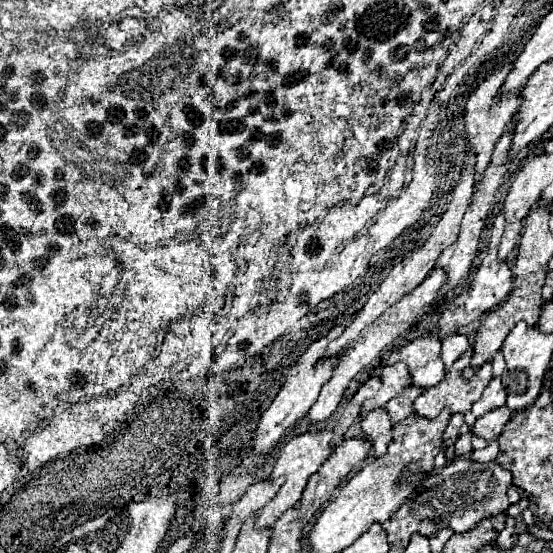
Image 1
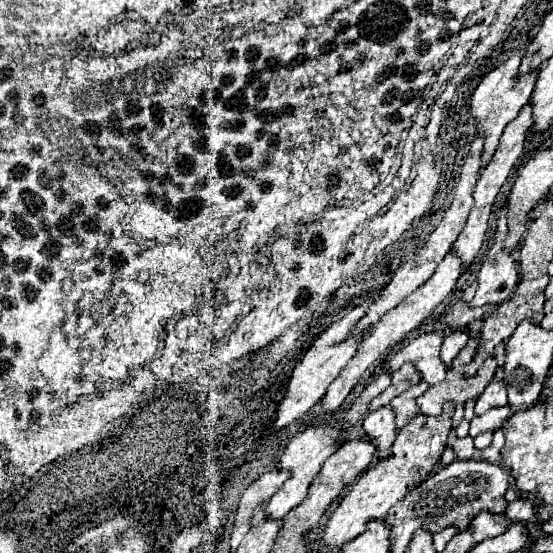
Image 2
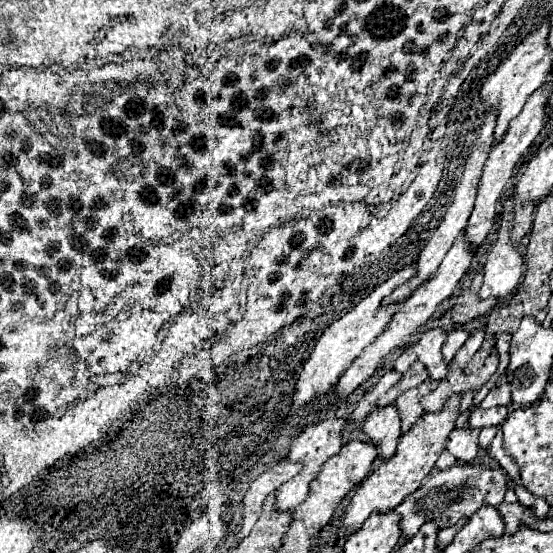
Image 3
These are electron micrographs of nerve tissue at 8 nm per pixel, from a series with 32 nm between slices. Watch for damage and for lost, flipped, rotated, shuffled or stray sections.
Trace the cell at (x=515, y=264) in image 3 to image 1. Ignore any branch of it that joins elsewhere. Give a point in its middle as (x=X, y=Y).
(x=495, y=281)

